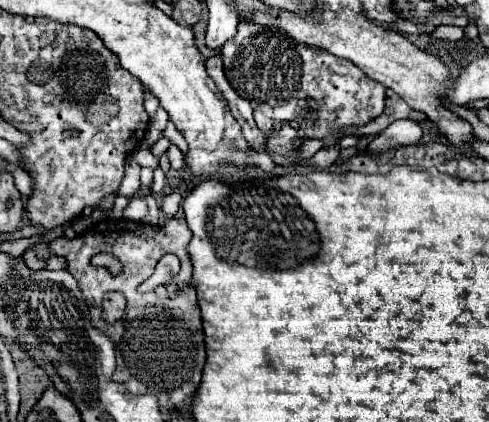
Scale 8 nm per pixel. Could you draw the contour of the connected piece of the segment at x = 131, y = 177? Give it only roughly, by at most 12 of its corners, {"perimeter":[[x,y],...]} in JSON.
{"perimeter":[[135,156],[125,162],[125,178],[115,196],[133,198],[139,188],[139,172]]}

